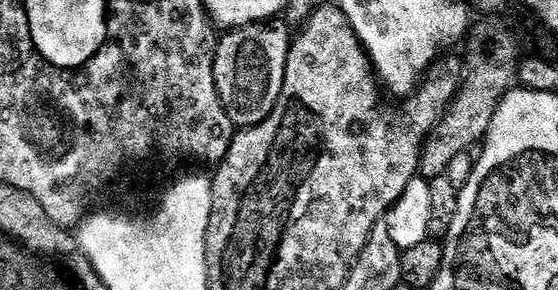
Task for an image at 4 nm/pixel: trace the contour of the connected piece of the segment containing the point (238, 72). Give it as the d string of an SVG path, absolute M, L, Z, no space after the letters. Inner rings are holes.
M260 22L249 24L245 28L237 28L226 33L227 37L220 39L217 52L221 59L217 64L217 83L219 94L223 97L224 104L231 114L231 119L236 125L244 129L253 127L254 124L265 124L275 115L275 107L283 97L283 87L286 82L287 63L291 53L292 33L287 33L283 28L274 28L274 23Z

